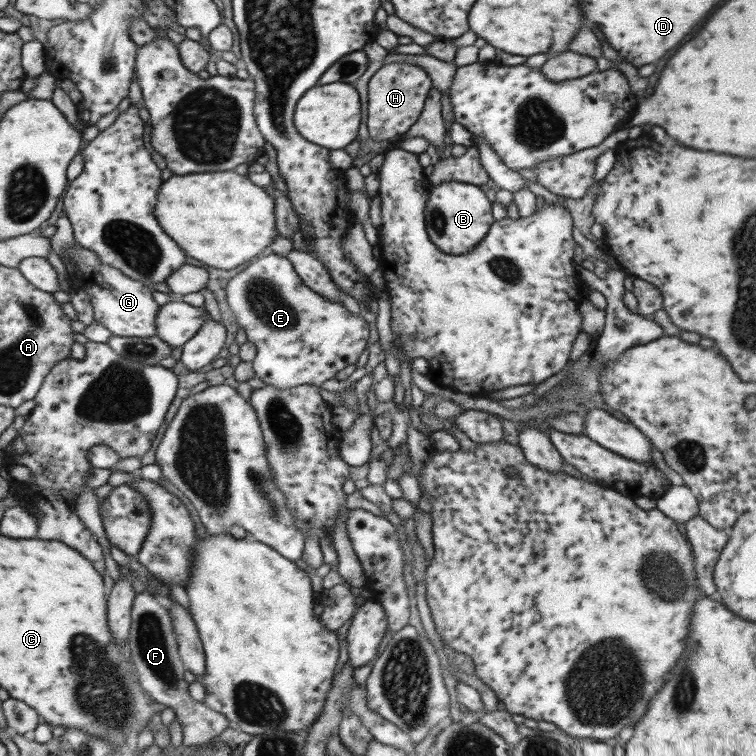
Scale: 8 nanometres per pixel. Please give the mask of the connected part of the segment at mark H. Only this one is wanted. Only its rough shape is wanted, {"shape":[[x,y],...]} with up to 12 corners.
{"shape":[[383,64],[368,82],[374,142],[397,142],[433,84],[420,65]]}

